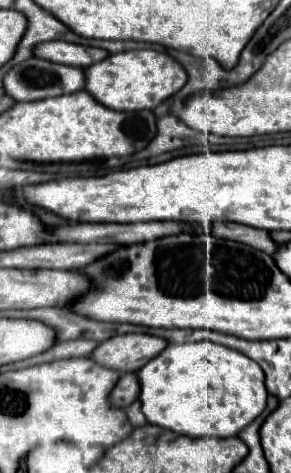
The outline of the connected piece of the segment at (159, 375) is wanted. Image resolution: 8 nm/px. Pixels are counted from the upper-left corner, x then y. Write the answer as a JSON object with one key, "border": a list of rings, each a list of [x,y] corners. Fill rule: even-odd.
{"border":[[[211,341],[167,345],[157,357],[139,369],[137,379],[141,385],[141,411],[147,421],[185,437],[235,437],[265,409],[267,403],[267,391],[263,383],[265,375],[261,367],[247,359],[243,353]]]}

